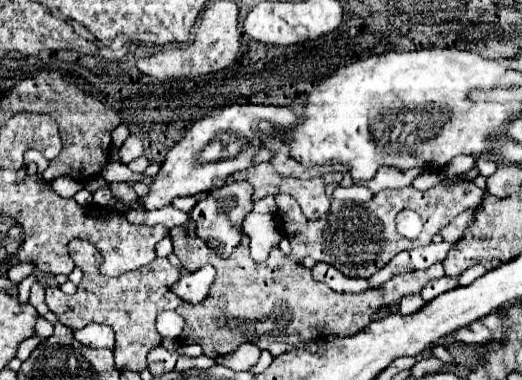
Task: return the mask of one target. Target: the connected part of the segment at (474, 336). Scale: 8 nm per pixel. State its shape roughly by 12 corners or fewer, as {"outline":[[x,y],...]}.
{"outline":[[473,322],[451,334],[453,342],[485,346],[491,332],[481,322]]}

